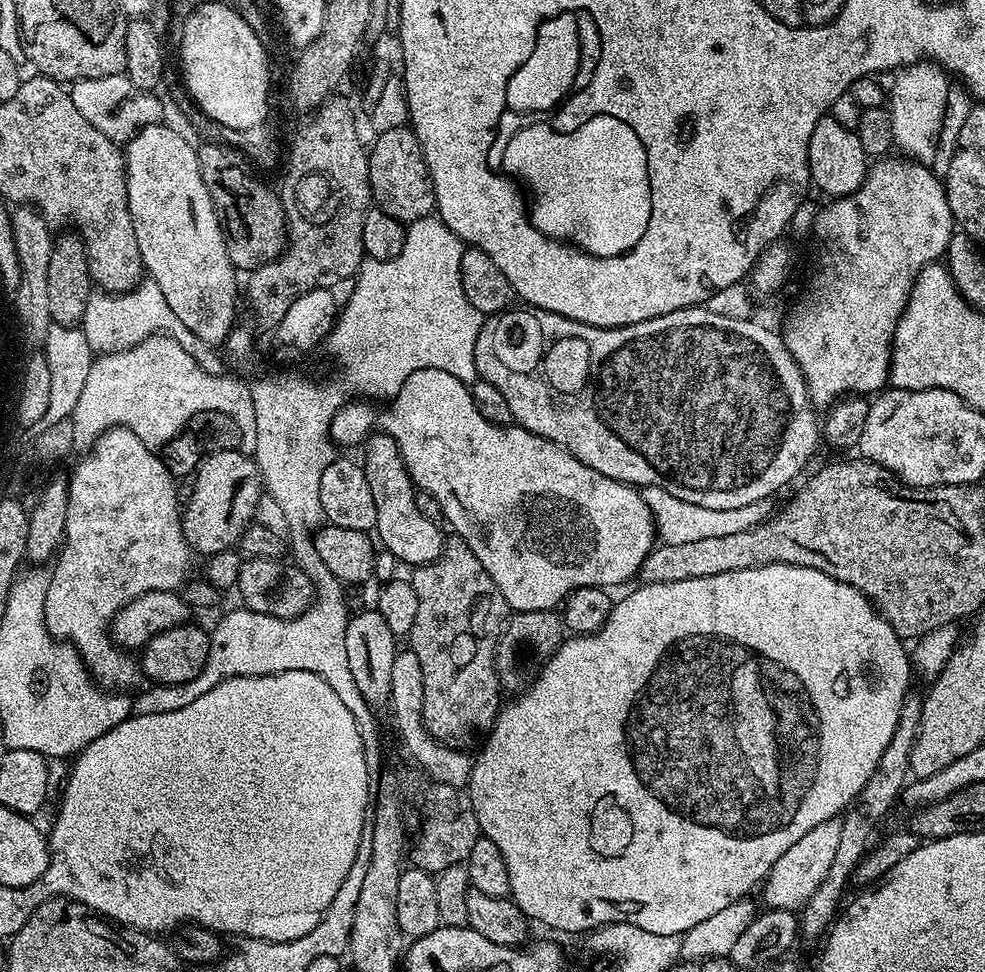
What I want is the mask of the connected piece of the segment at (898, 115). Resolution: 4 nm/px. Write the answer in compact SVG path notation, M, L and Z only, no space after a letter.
M922 59L917 64L905 64L895 73L896 81L890 84L886 107L894 122L894 145L901 148L905 157L917 162L930 162L938 146L940 131L946 114L946 94L950 83L949 73L939 64Z

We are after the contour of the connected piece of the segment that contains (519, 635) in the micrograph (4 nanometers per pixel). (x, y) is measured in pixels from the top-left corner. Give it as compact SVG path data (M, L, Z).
M555 611L515 613L501 628L500 637L496 639L496 676L501 689L508 691L509 688L512 694L527 689L544 667L544 662L556 653L565 636L564 621Z

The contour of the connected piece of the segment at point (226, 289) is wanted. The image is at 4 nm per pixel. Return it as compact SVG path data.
M163 122L151 124L141 128L139 132L132 136L131 140L127 141L126 151L124 152L124 165L128 175L126 190L130 202L130 218L134 222L134 238L138 238L138 250L142 254L145 273L161 287L166 296L167 305L174 310L175 317L180 320L182 325L186 326L186 329L190 330L191 334L196 334L198 338L210 345L223 345L227 341L228 335L232 333L232 329L237 327L238 324L238 320L236 320L236 276L238 276L238 269L230 262L230 254L226 254L226 242L222 234L222 226L220 225L219 216L215 212L214 202L211 201L210 194L207 192L206 183L203 181L197 149L187 143L181 135L168 129Z

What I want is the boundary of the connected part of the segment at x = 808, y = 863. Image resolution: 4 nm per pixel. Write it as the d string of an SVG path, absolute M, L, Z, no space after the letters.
M840 818L821 822L818 826L814 826L814 830L802 834L802 838L798 838L798 842L794 842L794 846L790 846L790 850L786 850L786 854L782 854L778 862L774 862L774 866L762 881L765 909L777 908L796 912L804 907L814 894L814 890L821 885L823 878L829 873L834 854L837 853L841 841L841 829Z

